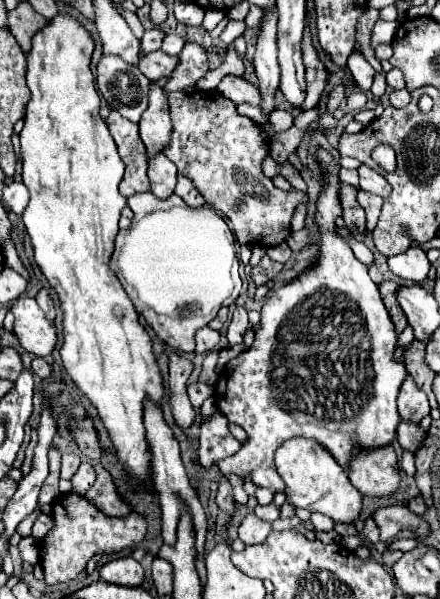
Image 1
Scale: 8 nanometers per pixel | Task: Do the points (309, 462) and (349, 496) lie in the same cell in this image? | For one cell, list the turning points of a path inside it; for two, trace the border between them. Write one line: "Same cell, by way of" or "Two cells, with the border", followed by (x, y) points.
Same cell, by way of (326, 481)

